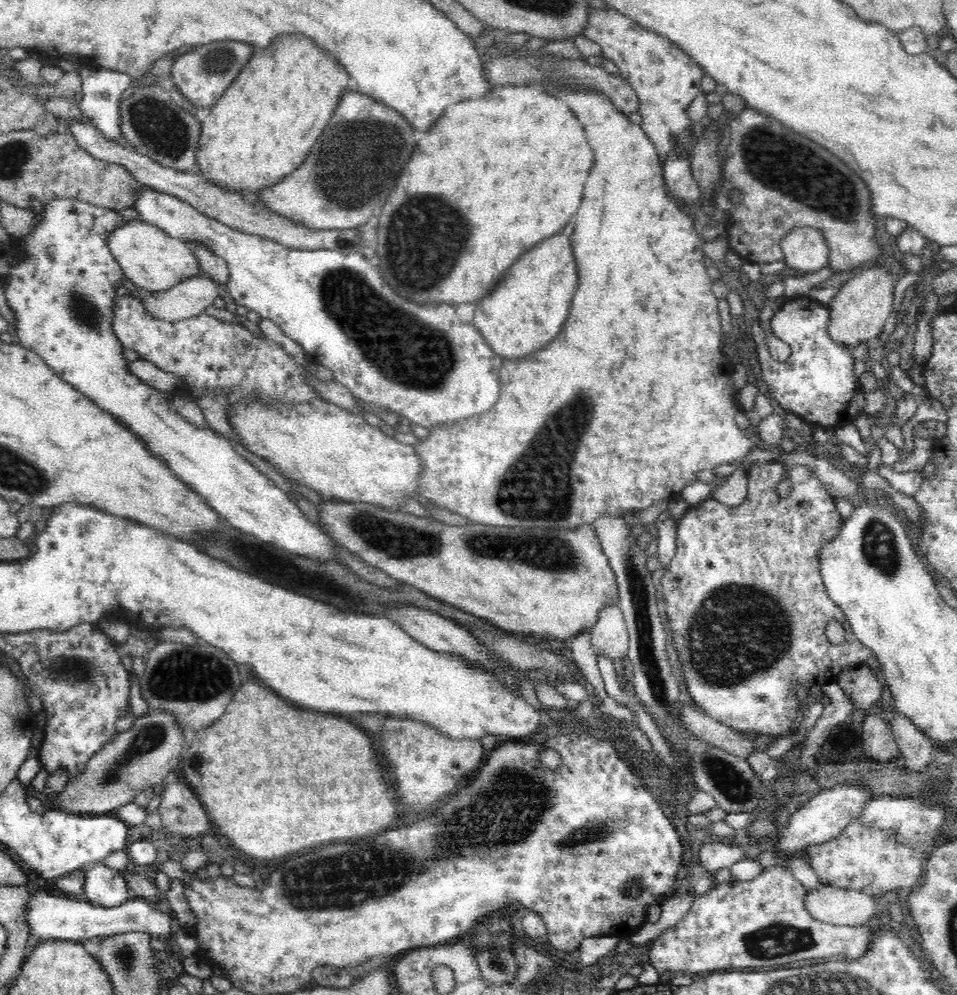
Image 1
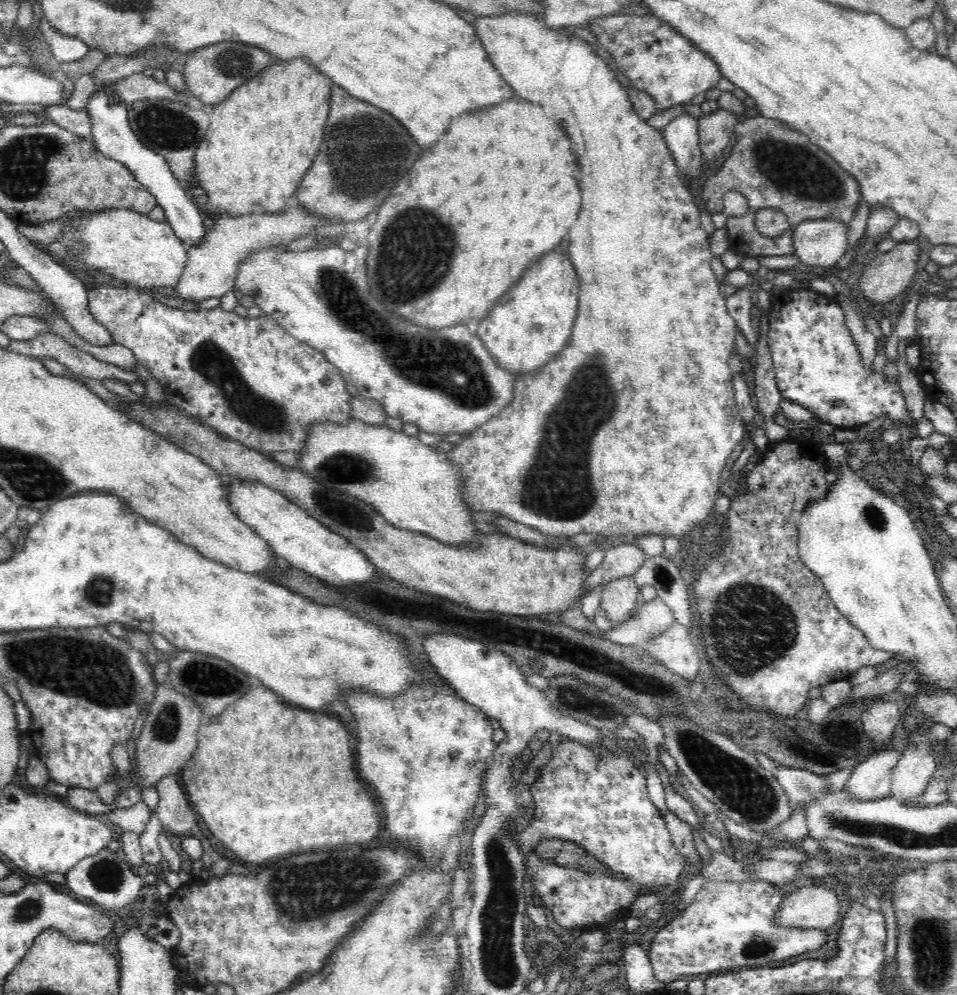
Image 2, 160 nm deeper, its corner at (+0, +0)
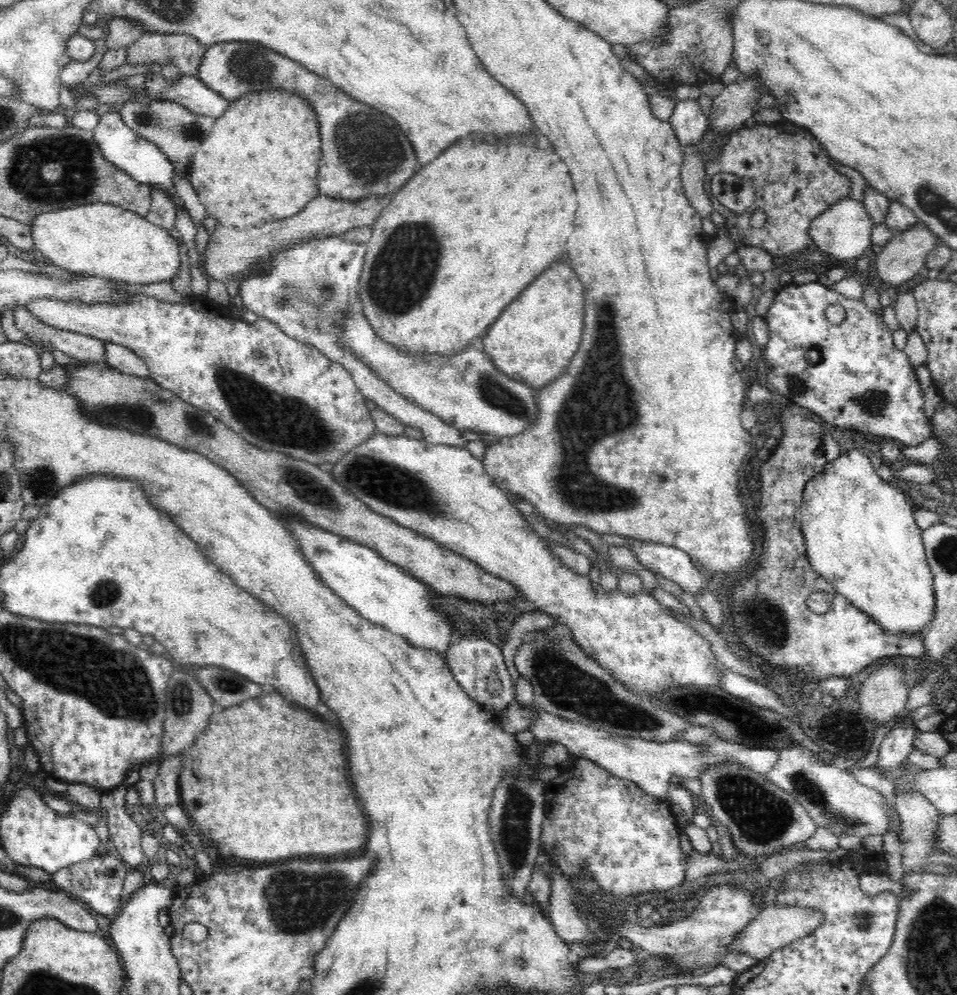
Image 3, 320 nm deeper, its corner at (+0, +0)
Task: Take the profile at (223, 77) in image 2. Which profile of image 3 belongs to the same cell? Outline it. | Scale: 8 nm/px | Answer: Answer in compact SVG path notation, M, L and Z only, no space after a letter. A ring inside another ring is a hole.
M228 41L210 45L200 62L198 77L231 103L248 92L276 88L303 96L313 107L320 127L322 158L316 176L320 195L357 201L371 194L394 194L396 188L402 188L410 176L414 176L414 148L392 118L342 92L330 79L310 72L262 43Z

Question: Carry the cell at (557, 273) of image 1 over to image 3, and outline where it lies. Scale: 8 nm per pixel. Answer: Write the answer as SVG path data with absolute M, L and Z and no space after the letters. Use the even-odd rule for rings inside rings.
M561 259L532 282L484 334L484 352L498 371L533 389L558 380L582 342L584 288L574 270Z

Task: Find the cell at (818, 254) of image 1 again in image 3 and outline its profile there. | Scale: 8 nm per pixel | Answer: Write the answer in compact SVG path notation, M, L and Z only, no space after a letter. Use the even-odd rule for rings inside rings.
M851 197L840 199L814 218L810 226L809 234L812 244L818 247L817 250L822 251L824 257L832 256L838 260L850 260L870 253L872 230L875 226L863 201Z

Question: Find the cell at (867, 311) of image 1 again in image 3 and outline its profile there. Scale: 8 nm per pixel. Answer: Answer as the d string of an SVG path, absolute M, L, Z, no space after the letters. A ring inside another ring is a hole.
M922 222L898 232L874 258L879 280L898 286L908 282L925 266L930 251L940 245L939 239Z

